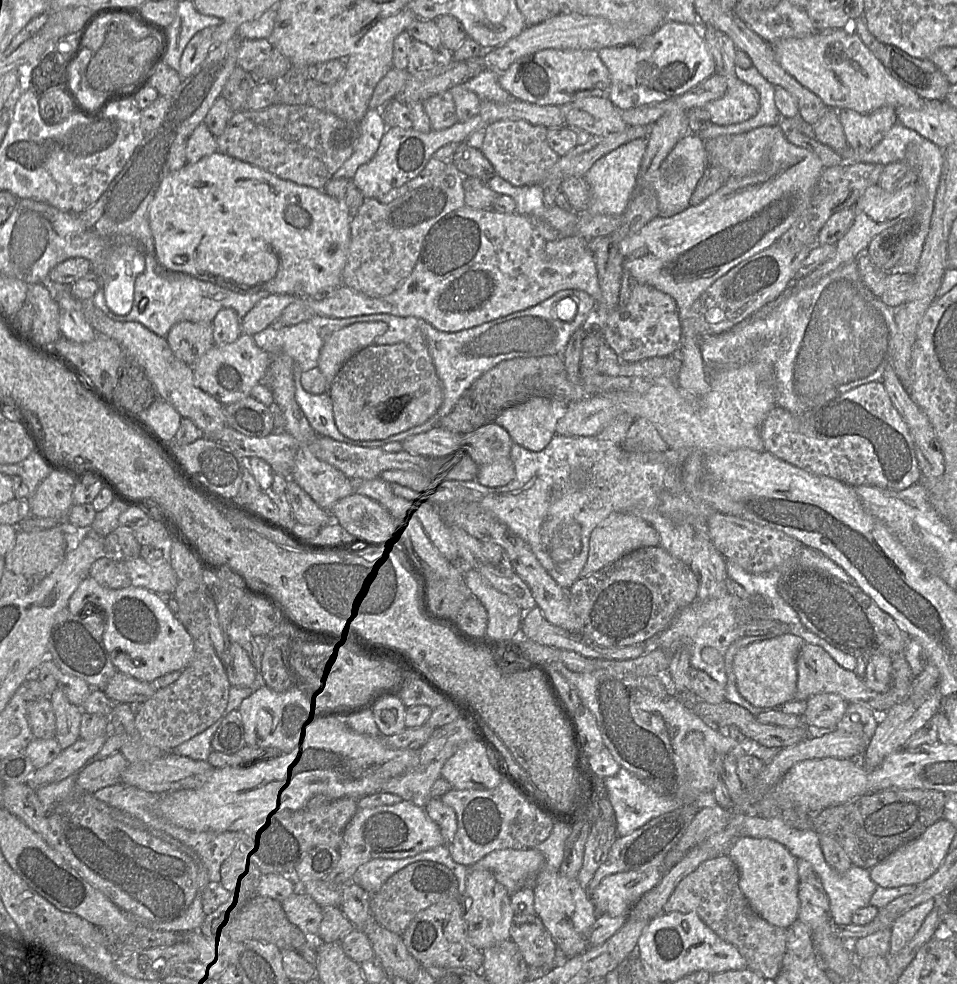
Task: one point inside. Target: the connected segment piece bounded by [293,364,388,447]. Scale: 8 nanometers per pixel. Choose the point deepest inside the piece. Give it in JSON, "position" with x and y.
{"position":[317,408]}

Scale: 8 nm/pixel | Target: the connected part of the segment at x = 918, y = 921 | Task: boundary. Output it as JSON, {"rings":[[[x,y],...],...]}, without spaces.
{"rings":[[[935,898],[923,902],[900,917],[891,926],[890,949],[888,956],[897,954],[915,936],[925,918],[935,907]]]}

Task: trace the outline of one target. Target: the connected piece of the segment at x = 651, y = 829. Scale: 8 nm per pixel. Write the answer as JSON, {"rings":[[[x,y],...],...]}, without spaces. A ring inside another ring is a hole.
{"rings":[[[682,805],[673,811],[651,819],[631,834],[618,837],[612,845],[605,862],[598,868],[587,887],[589,894],[610,875],[629,871],[643,871],[661,866],[667,853],[676,846],[697,812],[701,809],[694,805]]]}

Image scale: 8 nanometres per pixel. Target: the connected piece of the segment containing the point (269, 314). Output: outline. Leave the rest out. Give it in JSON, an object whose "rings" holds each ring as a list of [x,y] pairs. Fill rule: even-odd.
{"rings":[[[269,293],[240,319],[241,332],[254,335],[273,324],[285,307],[297,296],[292,294]]]}

